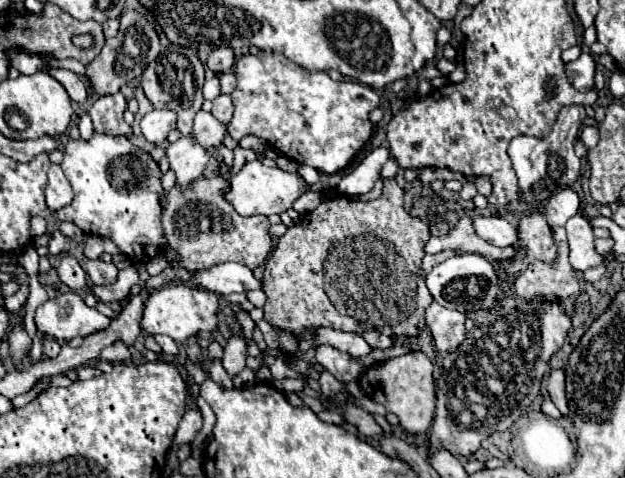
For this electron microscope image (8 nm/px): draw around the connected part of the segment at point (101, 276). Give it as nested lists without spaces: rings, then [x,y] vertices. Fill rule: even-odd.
[[[87,260],[85,262],[85,272],[89,274],[93,284],[101,284],[101,286],[109,286],[117,278],[115,264],[107,264],[103,260]]]

